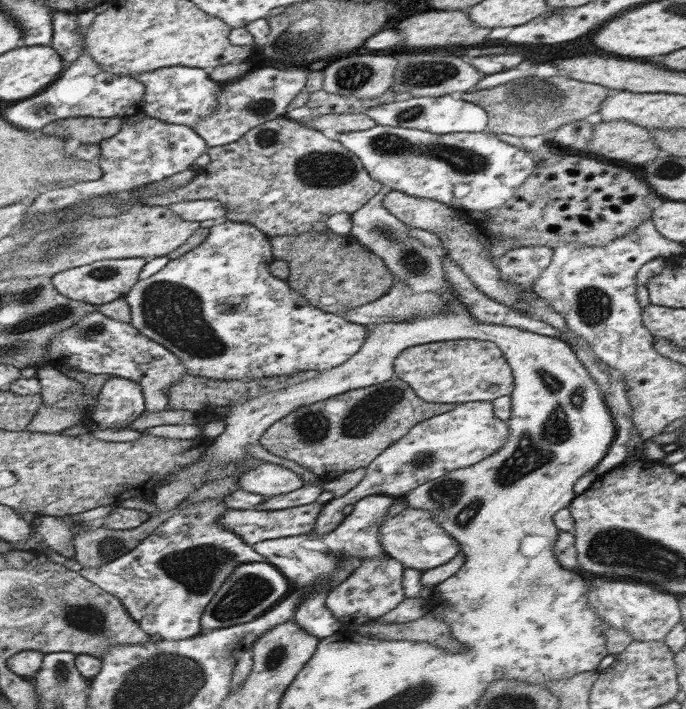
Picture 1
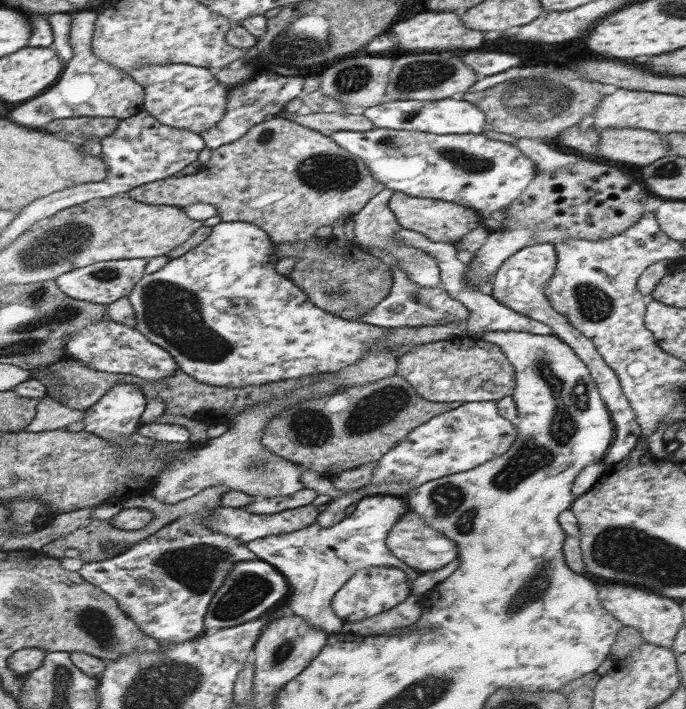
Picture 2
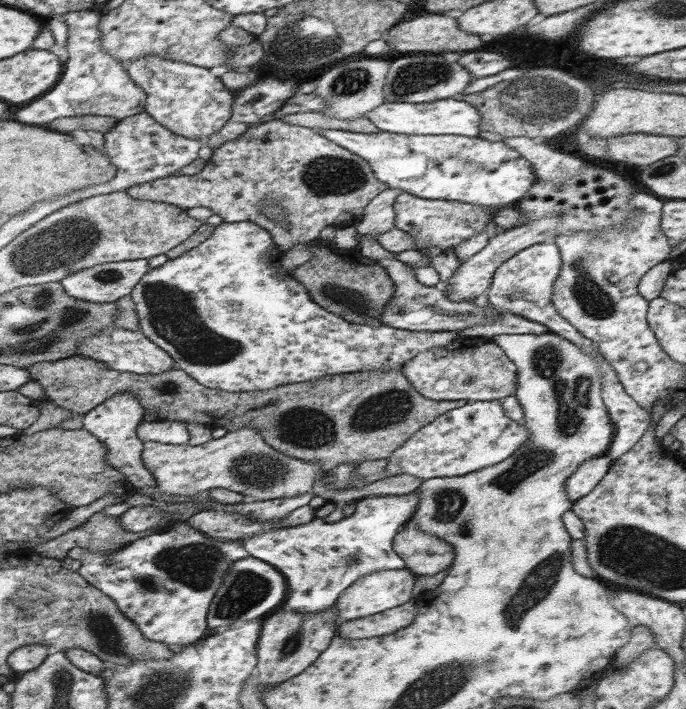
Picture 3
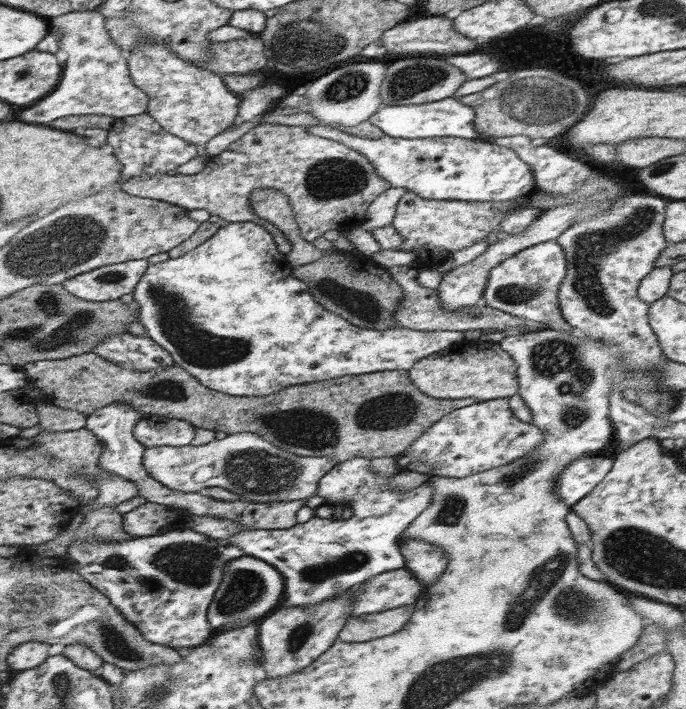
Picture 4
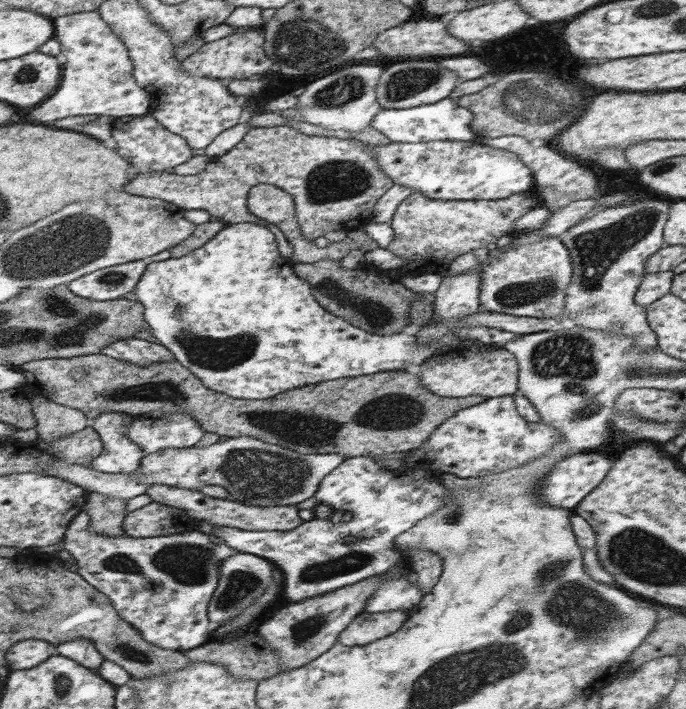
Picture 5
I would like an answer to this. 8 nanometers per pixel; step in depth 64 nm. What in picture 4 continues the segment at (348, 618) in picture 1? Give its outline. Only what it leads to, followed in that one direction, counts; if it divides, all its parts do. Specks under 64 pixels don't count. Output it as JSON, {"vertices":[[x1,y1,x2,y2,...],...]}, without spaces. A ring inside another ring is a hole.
{"vertices":[[406,568,384,572,353,589,360,597,353,603,352,617,415,604,422,592,419,581]]}

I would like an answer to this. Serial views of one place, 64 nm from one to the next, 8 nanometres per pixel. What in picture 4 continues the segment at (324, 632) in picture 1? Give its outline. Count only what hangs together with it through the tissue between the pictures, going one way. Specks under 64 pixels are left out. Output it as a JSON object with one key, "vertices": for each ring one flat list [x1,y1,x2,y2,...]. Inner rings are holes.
{"vertices":[[356,457,348,459,327,472,317,488,317,495,325,498,326,503,336,508,347,505,354,511,349,520,318,518,315,516,307,522,296,524,286,530,246,530,238,532,228,539,230,545,239,546,244,555,263,560,279,569,284,580,283,606,314,607,320,606,328,599,343,595,351,588,360,586,365,581,384,572,404,569,406,559,398,551,399,540,415,521,431,506,434,489,428,483,407,491,389,489,388,477,377,476,369,467,370,459]]}

